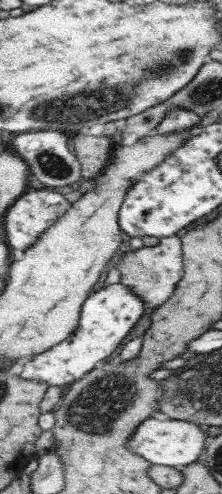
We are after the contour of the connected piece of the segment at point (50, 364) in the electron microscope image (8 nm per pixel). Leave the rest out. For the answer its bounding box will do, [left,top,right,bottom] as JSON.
[20,282,146,391]

